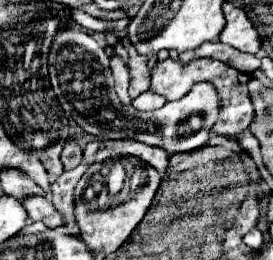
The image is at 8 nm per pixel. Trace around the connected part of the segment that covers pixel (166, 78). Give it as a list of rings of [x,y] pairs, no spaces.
[[[167,58],[165,62],[155,64],[149,90],[165,96],[167,100],[179,100],[181,96],[185,96],[185,92],[189,92],[191,84],[204,81],[211,82],[221,95],[221,120],[217,120],[215,132],[227,137],[239,136],[243,130],[249,128],[253,120],[253,105],[248,95],[249,74],[229,67],[219,60],[211,60],[211,58],[197,58],[197,60],[191,60],[189,64],[181,64],[177,60]]]

